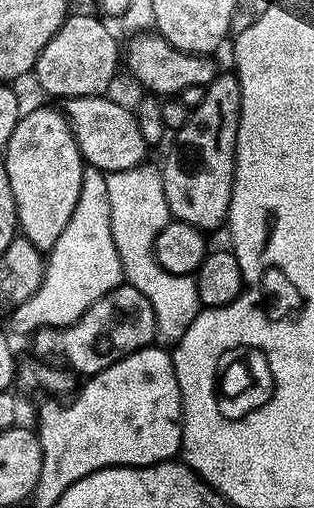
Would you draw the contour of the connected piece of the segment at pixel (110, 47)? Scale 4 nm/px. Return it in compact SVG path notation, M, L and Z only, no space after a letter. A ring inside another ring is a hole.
M66 16L63 26L43 46L37 59L35 77L37 84L49 96L104 96L117 76L119 48L113 32L104 19L93 16Z

